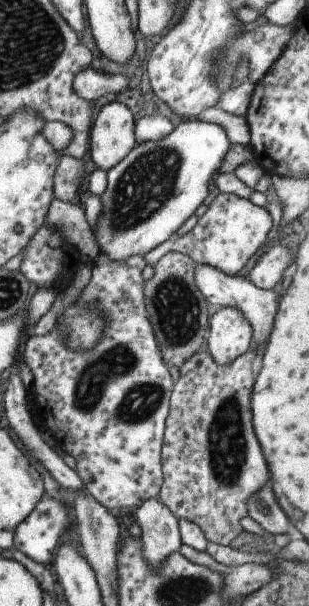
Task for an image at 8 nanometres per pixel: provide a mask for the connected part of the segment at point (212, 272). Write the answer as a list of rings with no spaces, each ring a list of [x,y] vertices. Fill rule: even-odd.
[[[199,264],[195,268],[193,280],[195,280],[195,286],[201,290],[207,305],[215,306],[215,308],[230,306],[231,308],[237,308],[243,314],[243,318],[251,325],[251,348],[257,350],[259,346],[263,346],[267,342],[267,336],[269,336],[269,332],[271,332],[271,327],[273,326],[275,312],[277,312],[277,304],[279,304],[279,299],[282,297],[282,292],[278,288],[260,289],[253,286],[243,276],[230,277],[216,268]]]

